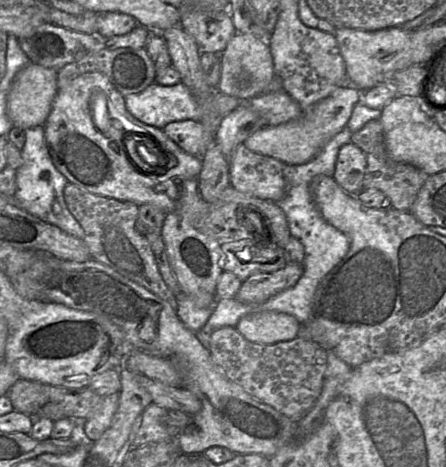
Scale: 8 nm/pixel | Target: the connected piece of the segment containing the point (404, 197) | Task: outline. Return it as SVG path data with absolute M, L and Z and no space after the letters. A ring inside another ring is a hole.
M380 119L368 121L360 130L352 133L350 141L358 146L366 156L367 165L363 179L363 190L377 189L386 195L391 208L410 211L429 175L412 165L395 162L388 156Z

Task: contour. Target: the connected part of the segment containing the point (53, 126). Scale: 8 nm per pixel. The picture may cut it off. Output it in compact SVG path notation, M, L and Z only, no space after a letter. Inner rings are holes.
M100 72L84 73L58 89L51 112L43 127L53 164L68 182L96 195L133 202L139 206L151 204L164 210L166 214L177 206L181 183L191 179L198 180L202 169L202 158L183 151L162 129L144 124L133 117L126 109L125 97L108 77ZM97 94L105 95L105 107L109 101L118 113L122 114L128 122L139 127L141 132L134 133L134 130L130 130L122 145L111 141L111 137L106 137L106 134L100 133L94 123L90 108L90 102L96 99ZM129 138L151 139L164 154L163 158L154 152L151 156L157 159L157 162L149 160L146 155L133 147L134 141L130 144ZM129 149L134 151L128 152L130 160L123 152ZM139 161L150 168L150 171L145 172L139 166Z

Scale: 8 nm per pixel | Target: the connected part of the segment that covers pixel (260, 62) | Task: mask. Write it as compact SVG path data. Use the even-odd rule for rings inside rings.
M236 32L220 53L221 74L218 91L247 101L264 92L275 76L273 58L267 40Z

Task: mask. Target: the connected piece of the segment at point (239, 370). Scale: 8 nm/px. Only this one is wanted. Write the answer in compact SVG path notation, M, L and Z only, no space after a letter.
M224 326L212 332L209 351L230 381L295 423L313 407L321 393L327 353L310 339L298 336L275 344L259 344L245 339L235 327Z

